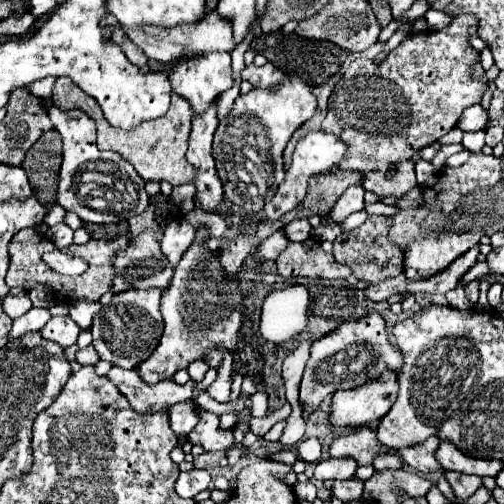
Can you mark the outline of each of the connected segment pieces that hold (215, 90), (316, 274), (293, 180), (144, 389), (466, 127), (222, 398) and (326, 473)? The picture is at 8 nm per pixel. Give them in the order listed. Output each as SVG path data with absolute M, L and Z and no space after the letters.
M211 53L209 57L195 57L193 61L177 61L177 65L161 65L157 63L157 71L169 73L173 93L187 99L193 115L205 113L227 89L233 87L233 69L229 53Z
M317 239L305 243L289 243L287 249L277 259L277 273L283 279L345 279L351 269L337 265L331 253L325 253Z
M313 131L313 133L307 133L299 143L297 143L297 149L293 153L293 163L291 167L287 169L287 177L285 181L279 185L275 197L265 205L265 215L269 221L277 221L281 215L293 211L307 195L307 187L309 187L309 177L313 175L321 175L321 173L333 173L335 169L339 169L341 165L341 159L345 157L345 151L347 151L347 145L331 135L331 133L325 133L325 131Z
M113 367L105 377L115 383L119 393L129 401L131 409L137 413L157 413L179 401L191 399L193 389L197 387L197 383L193 381L185 385L177 385L175 381L145 385L137 371L123 371L117 367Z
M475 104L462 113L457 122L457 127L463 132L481 130L488 119L487 112L480 104Z
M221 351L221 353L223 353L223 365L219 367L217 379L207 389L207 393L219 403L227 403L229 401L229 391L231 391L231 363L233 363L233 357L231 357L231 353L225 353L225 351Z
M325 459L319 461L315 467L313 477L319 481L325 479L351 479L355 475L355 465L349 459Z

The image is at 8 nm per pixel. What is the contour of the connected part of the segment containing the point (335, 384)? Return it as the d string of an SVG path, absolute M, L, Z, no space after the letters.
M373 311L373 313L369 313L367 317L363 317L359 321L343 321L335 333L323 337L323 339L319 339L311 345L311 357L305 365L305 373L303 373L301 387L299 387L299 401L303 405L303 413L301 413L303 419L307 419L313 411L317 411L319 403L327 395L333 395L339 389L353 389L357 385L363 385L365 381L371 381L373 377L377 377L385 369L397 371L401 367L401 353L397 353L397 349L393 349L393 345L389 345L385 329L387 329L385 321L381 319L379 313Z

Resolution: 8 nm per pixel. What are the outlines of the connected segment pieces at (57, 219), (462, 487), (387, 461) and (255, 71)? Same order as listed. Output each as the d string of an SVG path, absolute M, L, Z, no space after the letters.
M59 204L54 205L53 208L48 212L44 217L44 222L50 223L50 227L62 223L64 221L64 217L66 214L66 210L61 207Z
M445 471L445 477L453 489L453 495L457 499L469 499L479 487L481 487L481 479L479 477L469 477L465 473L457 473L457 471Z
M387 453L385 457L377 457L375 461L375 471L381 473L385 469L403 469L403 459L397 453Z
M265 63L263 67L255 67L255 65L245 65L241 71L241 79L249 81L253 87L259 89L269 89L269 87L277 87L285 81L285 73L275 69L271 63Z

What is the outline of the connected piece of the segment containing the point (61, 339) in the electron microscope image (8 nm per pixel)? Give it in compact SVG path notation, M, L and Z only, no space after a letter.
M51 317L51 321L39 333L47 341L55 341L57 345L61 345L65 349L69 345L75 345L79 331L81 329L73 319L69 319L69 317Z

